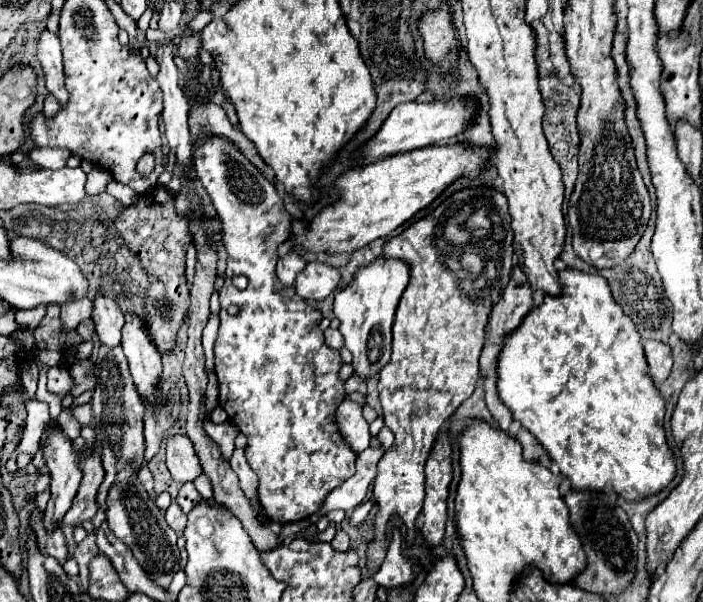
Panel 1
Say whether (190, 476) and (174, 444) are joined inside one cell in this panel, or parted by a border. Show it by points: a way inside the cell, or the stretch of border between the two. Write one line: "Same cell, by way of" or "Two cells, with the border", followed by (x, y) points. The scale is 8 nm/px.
Same cell, by way of (190, 473)

